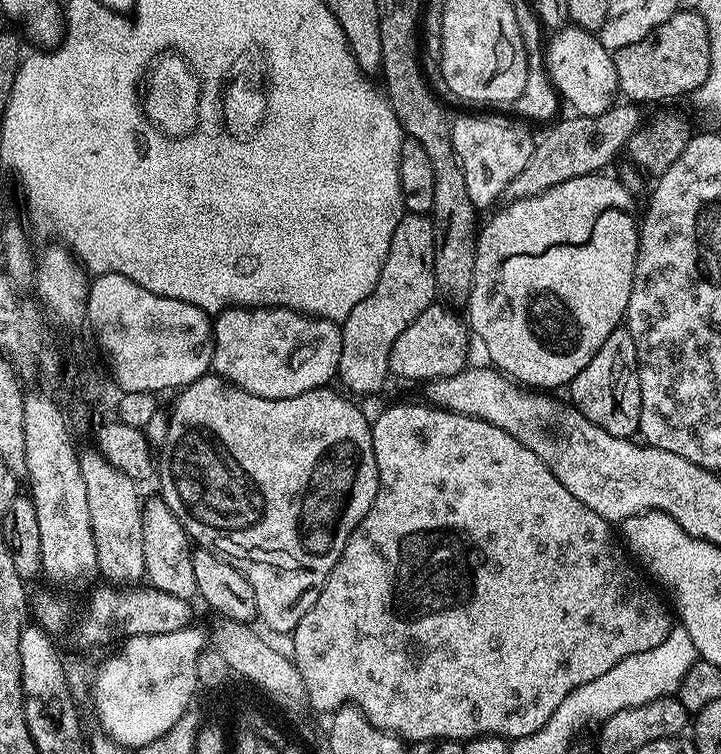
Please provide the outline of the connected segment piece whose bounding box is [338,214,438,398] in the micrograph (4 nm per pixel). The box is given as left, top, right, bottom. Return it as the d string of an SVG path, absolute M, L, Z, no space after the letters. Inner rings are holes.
M406 214L398 222L394 238L390 238L390 254L386 254L386 262L374 290L369 296L362 298L362 302L358 302L358 306L354 306L354 310L350 310L350 314L342 321L342 358L338 380L345 384L343 387L353 397L368 396L383 386L384 379L389 379L390 376L390 350L394 350L394 341L398 339L398 334L402 334L402 330L406 330L406 326L410 326L410 322L414 322L414 318L418 318L418 314L422 314L426 306L430 306L437 299L438 289L434 274L437 243L436 230L428 216Z

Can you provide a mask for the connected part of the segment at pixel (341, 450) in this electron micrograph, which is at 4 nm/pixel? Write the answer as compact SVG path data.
M207 374L179 389L175 393L176 401L173 402L168 412L169 429L166 442L158 452L160 456L160 462L158 458L159 499L166 502L174 518L178 518L184 531L199 547L221 556L230 566L234 566L234 570L238 570L248 579L250 586L254 586L259 623L264 623L272 632L291 634L298 626L298 622L302 622L302 614L306 614L306 610L310 610L310 606L318 602L318 594L326 582L328 572L334 570L350 534L356 529L360 519L368 513L378 494L380 475L374 458L372 425L369 417L364 417L364 412L356 405L359 403L355 399L349 398L343 391L335 392L334 389L335 387L332 386L311 388L294 398L271 400L250 394L236 384L231 384L222 376Z

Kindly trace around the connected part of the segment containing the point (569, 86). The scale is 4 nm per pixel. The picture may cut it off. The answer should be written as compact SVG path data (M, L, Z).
M575 26L562 28L546 44L548 77L560 94L561 101L568 104L577 116L597 116L611 108L618 100L618 70L614 70L612 53L602 46L599 35Z

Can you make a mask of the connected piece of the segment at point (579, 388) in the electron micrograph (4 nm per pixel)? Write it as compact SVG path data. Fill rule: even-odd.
M627 327L616 328L602 342L598 354L586 362L584 369L575 376L570 385L571 403L575 411L589 420L594 426L606 430L606 434L632 438L640 431L640 370L636 367L634 338L630 338Z

